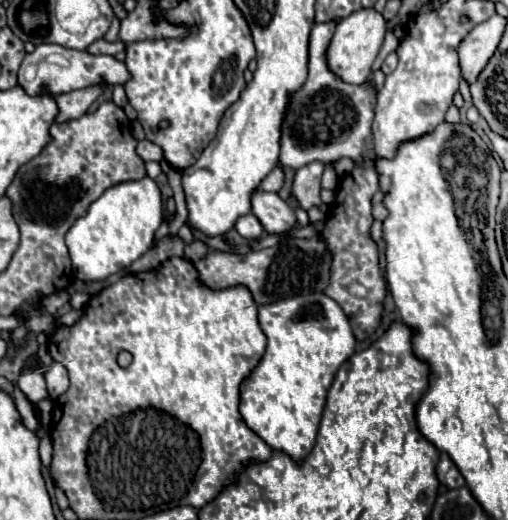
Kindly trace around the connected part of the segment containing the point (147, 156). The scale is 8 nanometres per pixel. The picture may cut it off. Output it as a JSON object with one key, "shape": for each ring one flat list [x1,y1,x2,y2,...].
{"shape":[[142,140,142,142,138,142,136,154,138,154,144,162,152,162,152,160,160,162,160,160,162,160,162,150,160,150,160,146,154,146,150,140]]}

